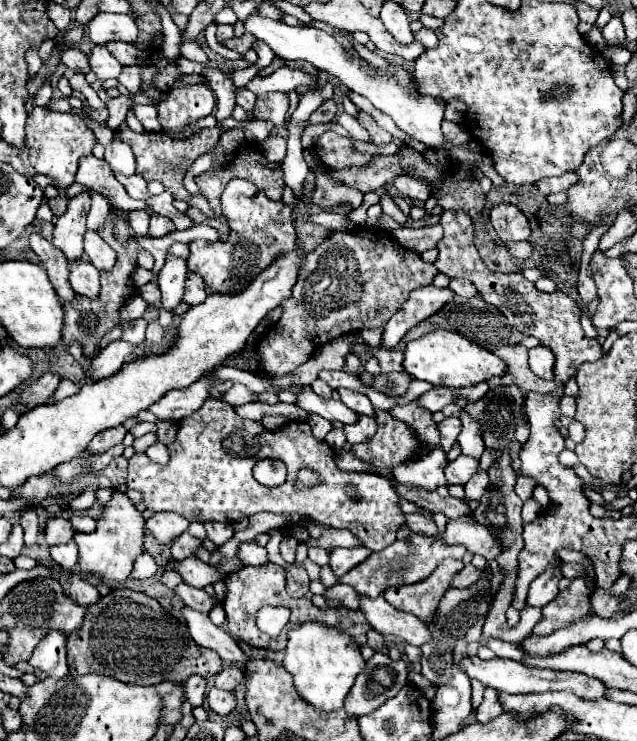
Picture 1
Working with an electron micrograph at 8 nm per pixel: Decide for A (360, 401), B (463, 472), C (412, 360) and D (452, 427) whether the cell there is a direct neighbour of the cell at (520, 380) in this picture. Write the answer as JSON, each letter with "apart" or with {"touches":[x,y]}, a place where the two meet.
{"A":"apart","B":"apart","C":{"touches":[503,361]},"D":"apart"}

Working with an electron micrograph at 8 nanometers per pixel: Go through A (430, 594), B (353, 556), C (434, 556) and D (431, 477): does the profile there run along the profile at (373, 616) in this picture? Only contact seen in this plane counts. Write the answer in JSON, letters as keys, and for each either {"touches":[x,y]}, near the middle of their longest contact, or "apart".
{"A":{"touches":[404,611]},"B":"apart","C":{"touches":[369,596]},"D":"apart"}

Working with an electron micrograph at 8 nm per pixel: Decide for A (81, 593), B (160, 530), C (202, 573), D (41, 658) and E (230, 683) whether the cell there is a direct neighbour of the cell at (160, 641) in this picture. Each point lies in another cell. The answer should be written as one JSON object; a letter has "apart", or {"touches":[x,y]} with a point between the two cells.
{"A":{"touches":[94,604]},"B":"apart","C":"apart","D":{"touches":[66,655]},"E":{"touches":[217,673]}}

